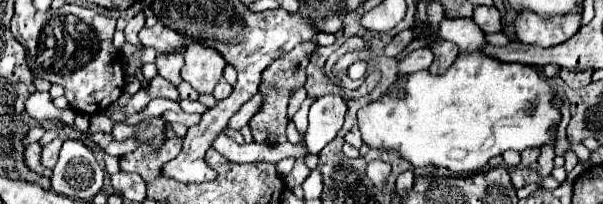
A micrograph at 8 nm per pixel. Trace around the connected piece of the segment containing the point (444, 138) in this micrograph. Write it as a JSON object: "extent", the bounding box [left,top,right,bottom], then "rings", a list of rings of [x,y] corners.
{"extent":[358,18,560,176],"rings":[[[472,18],[444,19],[440,24],[437,36],[441,40],[454,42],[454,44],[460,48],[460,52],[458,52],[454,64],[452,64],[444,74],[430,74],[430,70],[420,70],[420,72],[414,72],[414,74],[406,74],[406,78],[404,78],[404,80],[400,82],[400,86],[398,86],[398,90],[402,92],[400,98],[398,98],[398,96],[388,96],[388,94],[384,94],[382,98],[378,98],[376,102],[370,102],[368,106],[364,106],[364,108],[358,112],[358,126],[360,126],[360,132],[362,132],[362,140],[364,140],[364,144],[366,144],[370,150],[392,150],[392,152],[398,152],[398,154],[400,154],[406,162],[410,162],[414,168],[426,168],[426,166],[432,164],[434,168],[448,168],[450,172],[454,172],[454,174],[458,174],[458,176],[460,176],[462,172],[464,172],[464,176],[470,176],[470,174],[480,172],[480,170],[488,164],[488,160],[490,160],[492,156],[498,156],[498,154],[502,154],[502,152],[506,152],[506,150],[518,150],[518,152],[522,152],[522,150],[528,148],[528,146],[542,146],[542,144],[550,144],[550,142],[554,140],[554,132],[556,132],[558,122],[560,122],[560,112],[558,112],[558,108],[554,108],[554,104],[552,104],[554,90],[550,88],[550,84],[548,84],[532,66],[508,64],[508,62],[500,62],[500,60],[488,56],[488,54],[484,52],[484,46],[488,44],[488,42],[486,42],[486,34],[480,30],[480,26],[478,26]]]}

